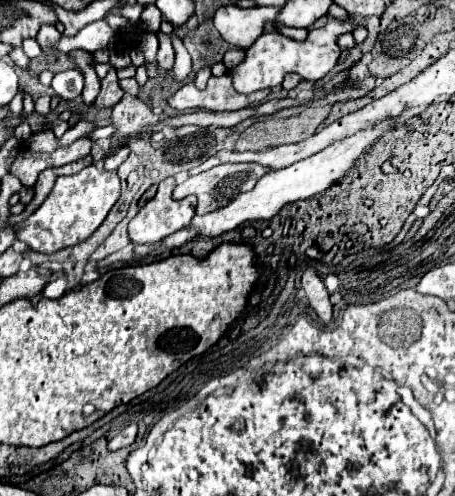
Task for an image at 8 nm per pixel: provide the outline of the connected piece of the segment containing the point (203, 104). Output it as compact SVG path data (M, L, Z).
M222 74L222 76L210 76L208 86L204 90L198 90L194 82L184 84L174 96L170 106L180 110L180 112L188 112L188 110L220 110L220 112L228 112L228 110L242 110L246 106L252 106L254 102L264 100L270 94L270 90L258 90L254 94L240 94L234 90L230 74Z

